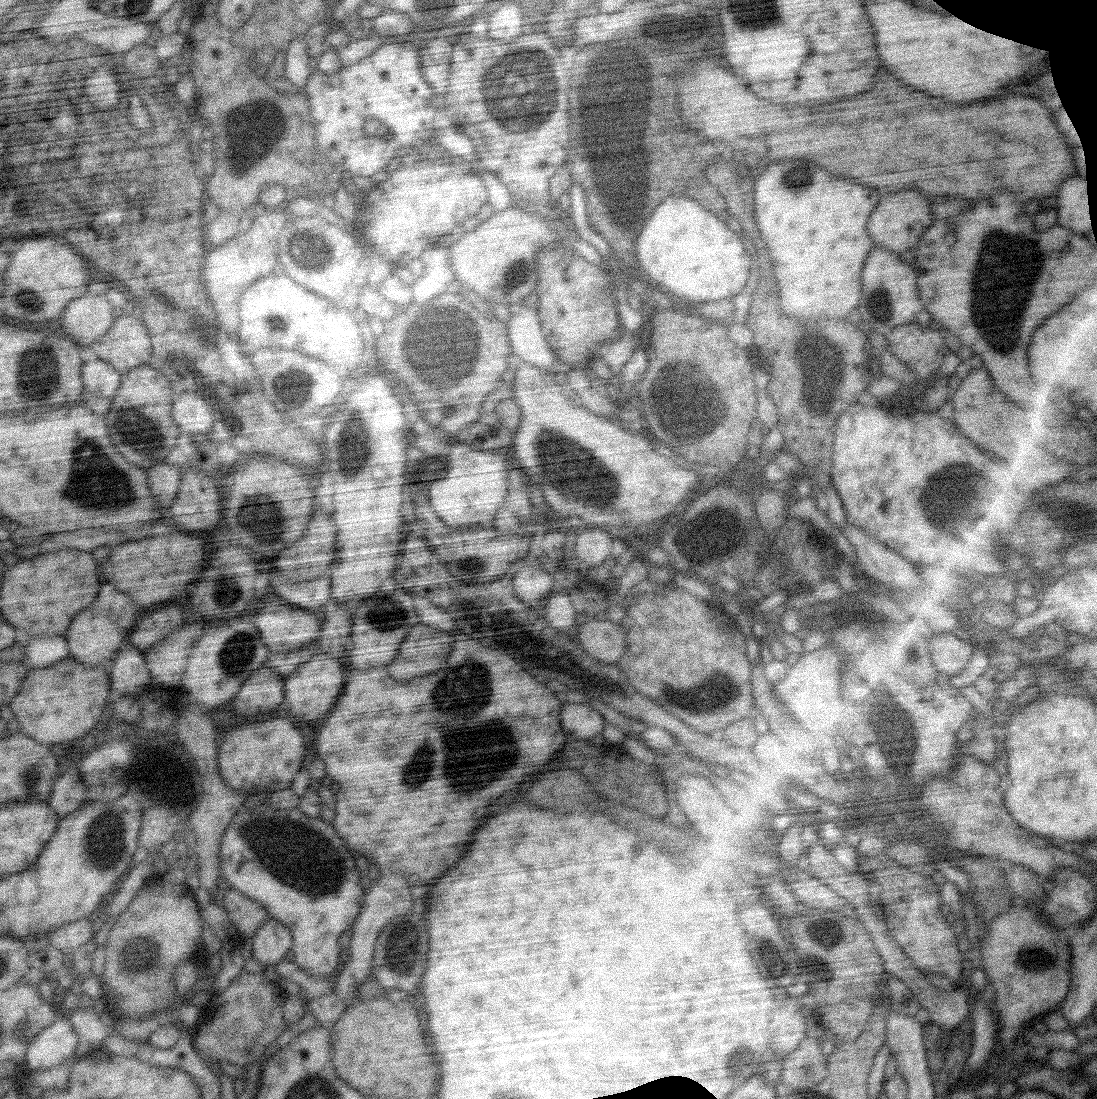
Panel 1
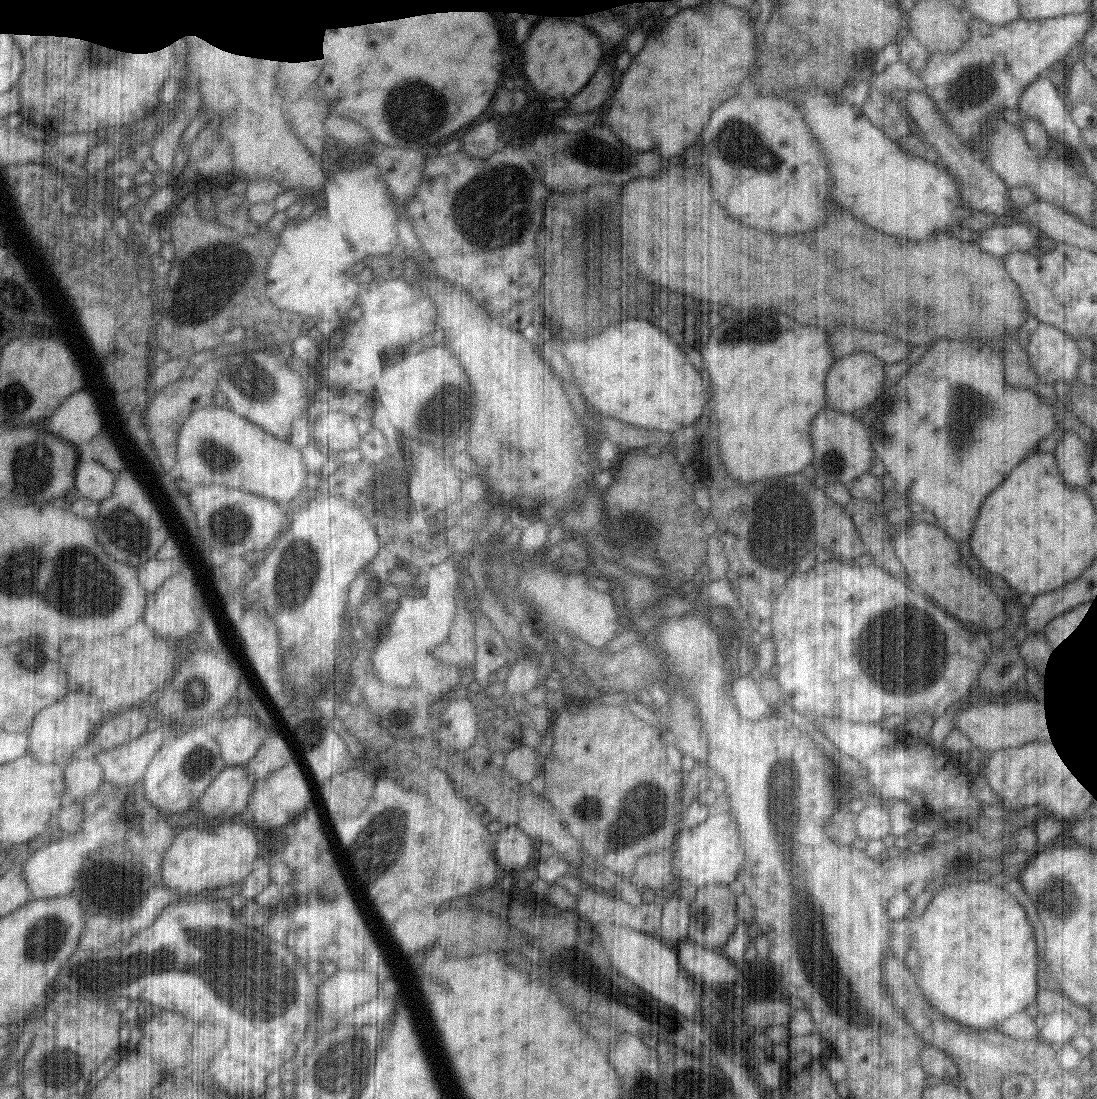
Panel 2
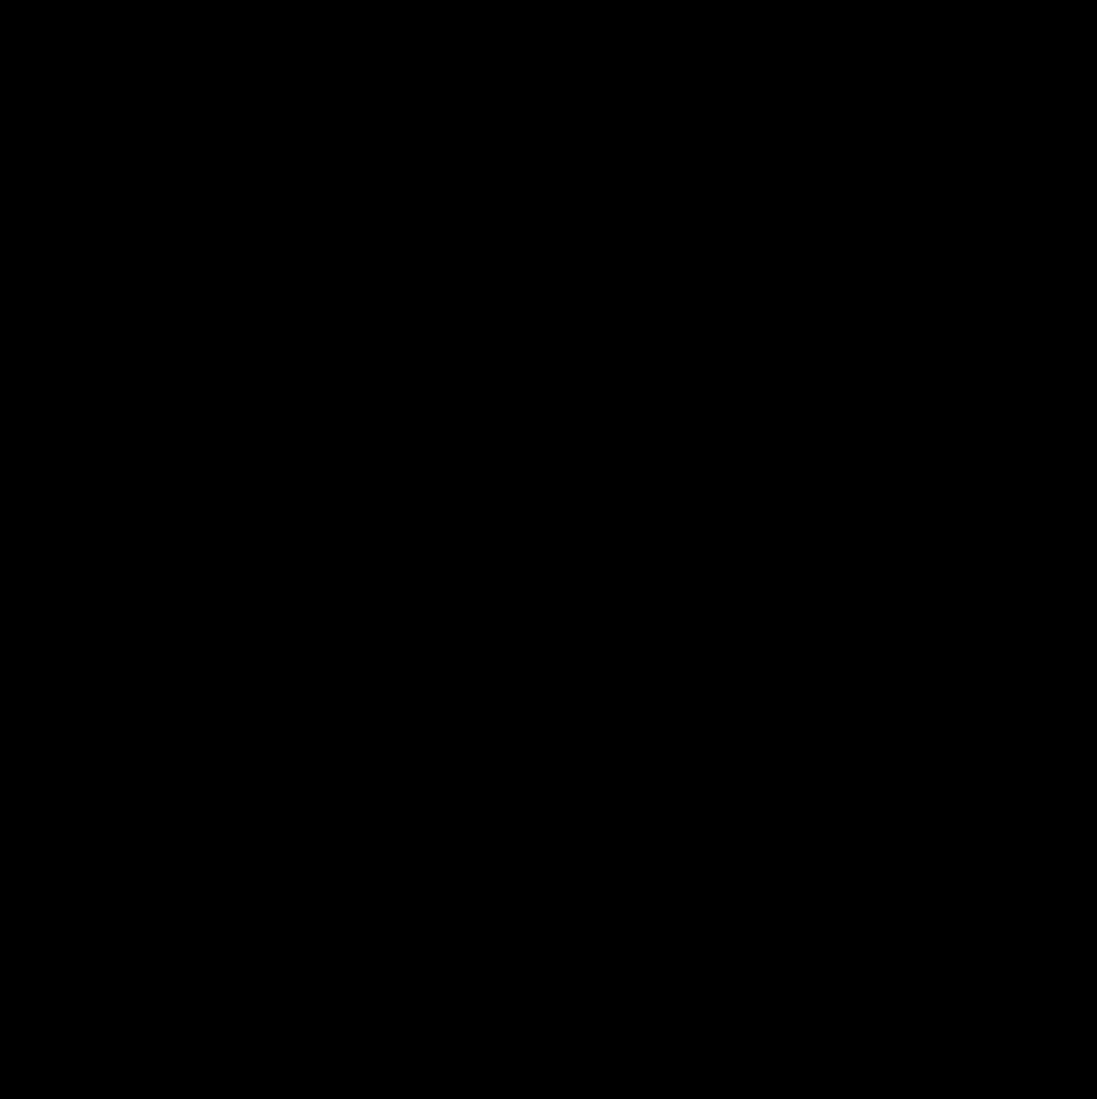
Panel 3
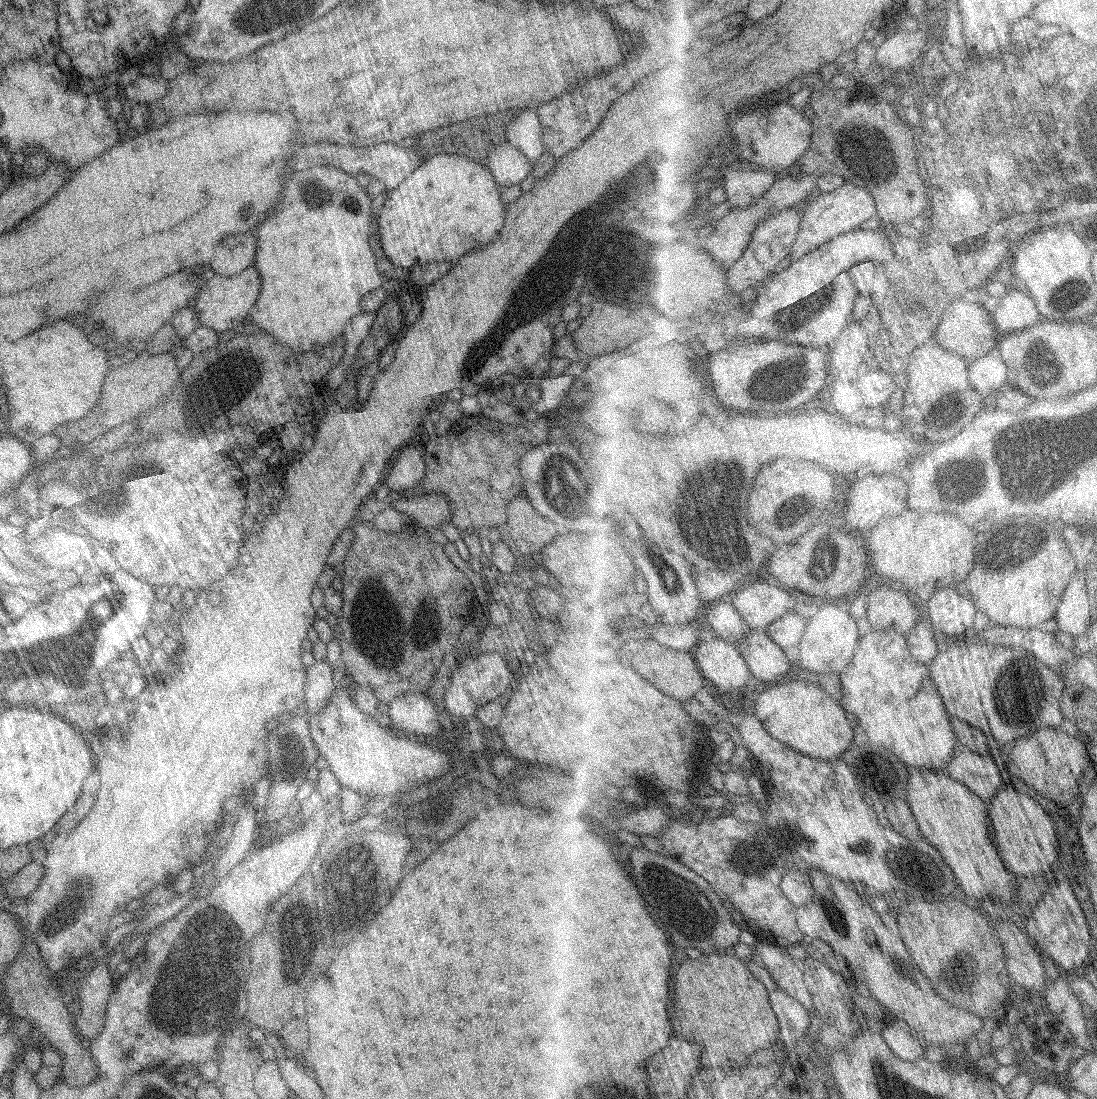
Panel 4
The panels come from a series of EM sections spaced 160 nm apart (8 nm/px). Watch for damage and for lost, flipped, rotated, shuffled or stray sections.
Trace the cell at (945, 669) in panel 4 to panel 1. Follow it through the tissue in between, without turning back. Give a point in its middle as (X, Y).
(59, 704)

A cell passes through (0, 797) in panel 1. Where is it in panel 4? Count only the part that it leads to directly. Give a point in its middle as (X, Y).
(1052, 763)

